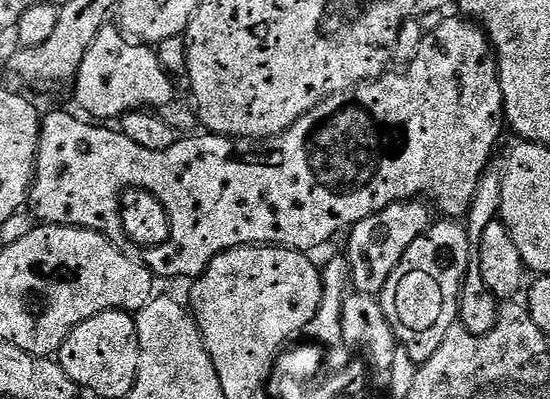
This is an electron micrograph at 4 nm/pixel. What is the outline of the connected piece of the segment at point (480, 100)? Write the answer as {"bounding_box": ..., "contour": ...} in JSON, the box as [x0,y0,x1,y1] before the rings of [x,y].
{"bounding_box":[27,16,506,280],"contour":[[[447,16],[439,28],[428,31],[425,39],[417,46],[417,55],[409,62],[409,67],[402,74],[386,72],[362,86],[354,86],[341,94],[332,94],[318,102],[311,112],[307,112],[291,128],[287,128],[278,137],[268,139],[265,151],[256,158],[245,150],[240,150],[238,143],[222,134],[201,132],[198,138],[178,137],[177,143],[163,152],[151,152],[151,148],[143,148],[135,144],[135,140],[127,140],[120,129],[108,130],[108,125],[94,124],[84,117],[76,118],[65,110],[53,110],[41,120],[41,135],[37,145],[37,164],[33,171],[33,181],[29,187],[27,199],[28,209],[33,209],[38,223],[47,226],[81,226],[84,230],[93,230],[101,234],[119,252],[123,252],[131,260],[143,264],[158,279],[189,278],[195,280],[215,260],[217,256],[240,246],[284,246],[286,250],[313,252],[316,246],[329,242],[337,233],[348,231],[359,220],[367,220],[367,216],[383,212],[396,202],[417,200],[424,196],[433,198],[432,205],[442,210],[449,220],[461,220],[468,215],[471,204],[475,200],[475,192],[479,188],[479,180],[490,169],[489,161],[497,150],[497,141],[501,138],[501,129],[506,129],[505,105],[503,104],[503,88],[497,75],[497,60],[493,48],[489,44],[489,35],[478,23],[464,16]]]}

